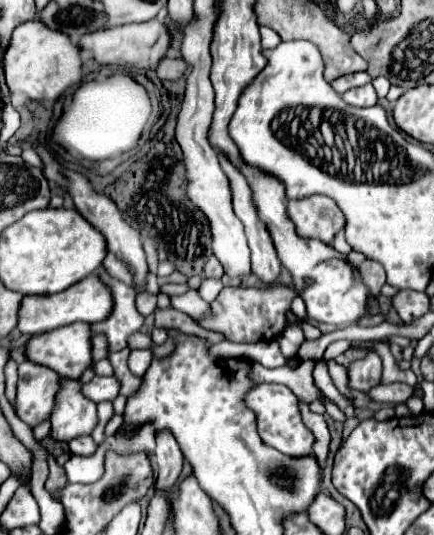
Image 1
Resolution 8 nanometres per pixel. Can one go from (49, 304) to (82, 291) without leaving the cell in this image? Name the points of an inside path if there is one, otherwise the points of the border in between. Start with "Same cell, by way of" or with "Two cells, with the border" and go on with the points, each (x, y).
Same cell, by way of (67, 305)

